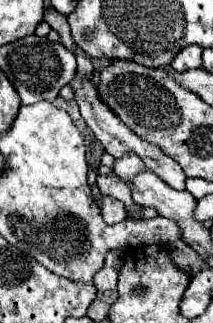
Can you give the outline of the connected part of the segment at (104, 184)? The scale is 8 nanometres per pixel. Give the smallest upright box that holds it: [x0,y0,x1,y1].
[97,176,141,214]

